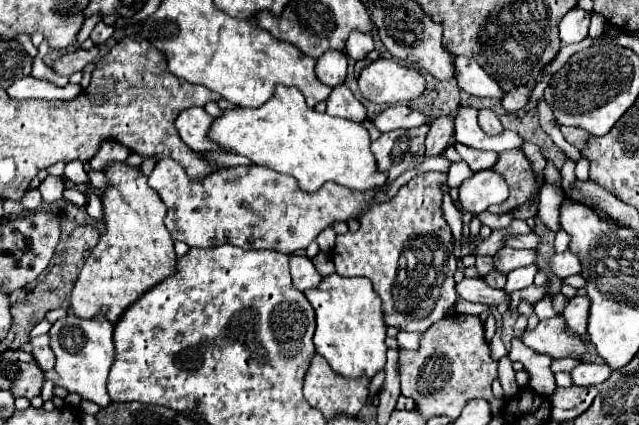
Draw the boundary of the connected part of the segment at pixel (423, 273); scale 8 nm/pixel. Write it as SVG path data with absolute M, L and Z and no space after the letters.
M423 172L411 178L389 200L367 210L357 232L337 236L333 264L339 276L365 276L383 300L385 324L405 332L425 332L455 304L453 234L441 212L443 194L449 192L447 174Z

